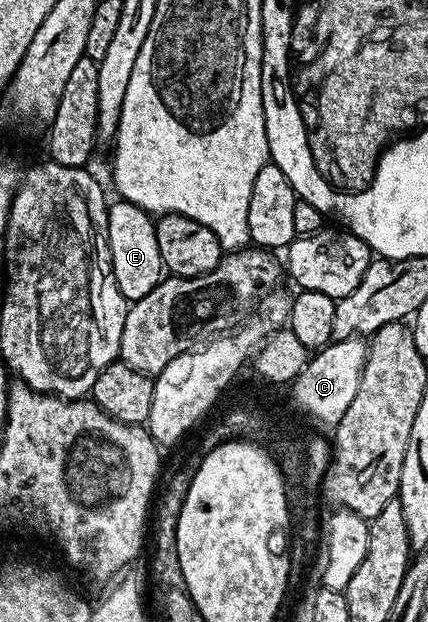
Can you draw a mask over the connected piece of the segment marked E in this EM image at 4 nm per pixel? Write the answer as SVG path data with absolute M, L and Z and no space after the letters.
M120 199L114 200L108 209L108 241L111 251L112 273L115 275L116 286L126 301L132 303L149 295L155 286L163 279L165 268L162 263L162 255L159 253L159 243L154 218L139 208L137 204Z

